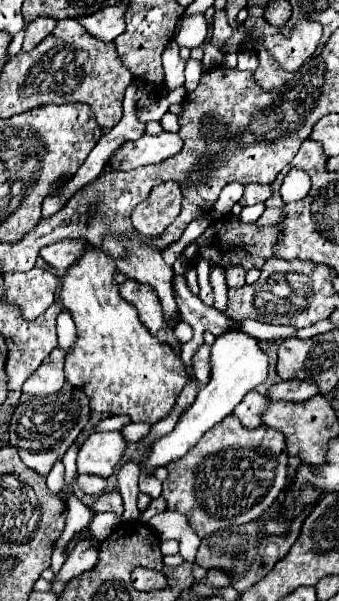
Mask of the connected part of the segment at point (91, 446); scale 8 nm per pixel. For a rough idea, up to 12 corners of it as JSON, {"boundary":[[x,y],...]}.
{"boundary":[[95,432],[79,450],[77,472],[109,478],[125,442]]}

